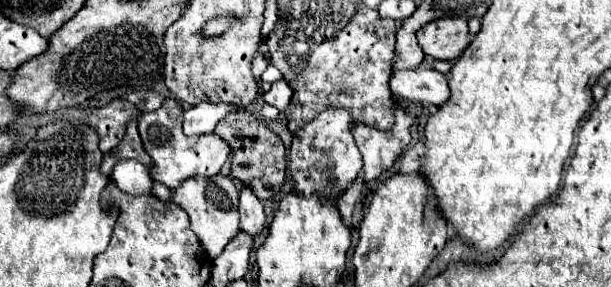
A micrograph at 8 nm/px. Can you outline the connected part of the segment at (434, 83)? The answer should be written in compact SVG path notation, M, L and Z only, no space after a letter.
M424 67L396 71L390 79L390 87L396 97L418 103L442 105L446 103L446 97L450 97L446 77L434 69Z

